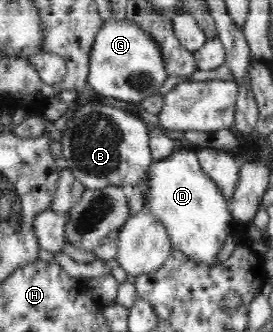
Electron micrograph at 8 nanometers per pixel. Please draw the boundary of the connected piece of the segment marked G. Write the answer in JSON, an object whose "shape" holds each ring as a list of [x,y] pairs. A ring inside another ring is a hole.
{"shape":[[[106,20],[96,33],[89,60],[87,83],[105,97],[140,103],[150,95],[158,95],[168,74],[164,70],[163,50],[138,25],[125,20]]]}

